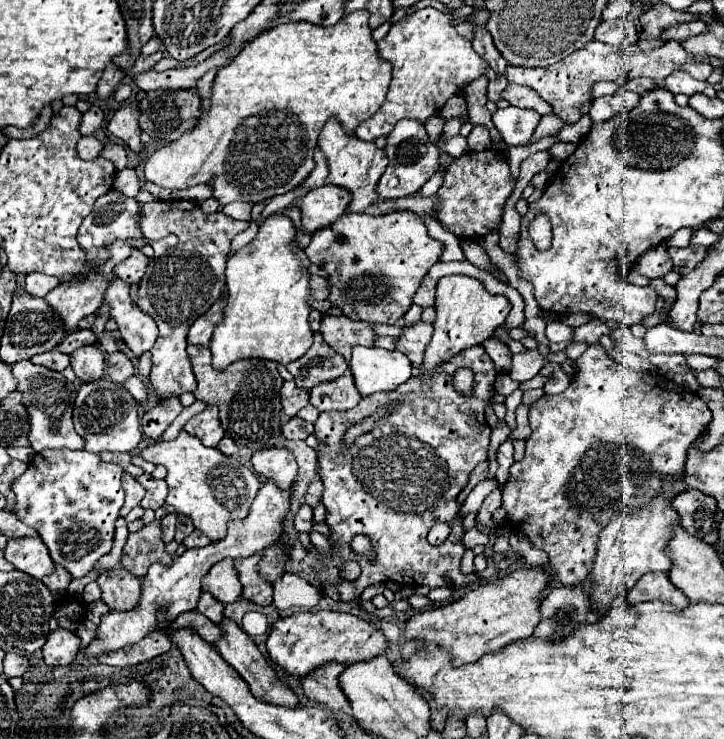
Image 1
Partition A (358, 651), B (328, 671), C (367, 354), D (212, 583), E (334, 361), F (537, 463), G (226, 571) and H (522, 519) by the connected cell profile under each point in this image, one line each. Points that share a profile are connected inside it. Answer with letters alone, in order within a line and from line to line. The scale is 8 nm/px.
A
B
C
D G
E
F H

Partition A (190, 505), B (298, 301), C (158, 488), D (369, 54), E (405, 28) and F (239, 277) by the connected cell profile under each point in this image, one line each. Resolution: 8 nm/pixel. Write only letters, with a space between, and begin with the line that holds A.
A
B F
C
D
E

